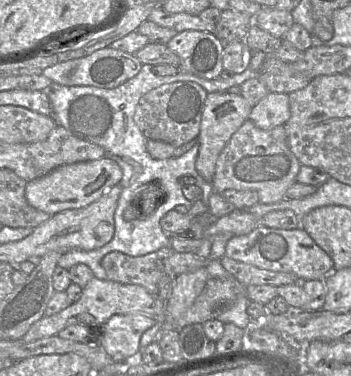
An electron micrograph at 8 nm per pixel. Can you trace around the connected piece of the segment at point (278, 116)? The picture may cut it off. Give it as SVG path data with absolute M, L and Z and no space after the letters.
M269 93L252 107L248 119L261 130L271 130L284 126L290 116L288 95Z

